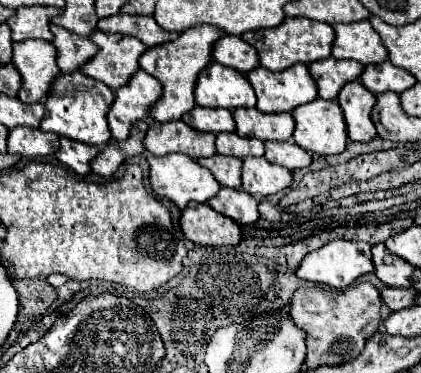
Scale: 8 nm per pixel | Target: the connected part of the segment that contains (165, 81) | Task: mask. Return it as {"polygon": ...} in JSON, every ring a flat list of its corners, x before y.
{"polygon":[[198,25,194,29,188,29,180,33,176,41,156,45,146,49,140,57,140,69,144,69,148,75,156,77,162,83,162,95,160,99,150,107,148,115,152,121,168,123,174,119,180,119,188,109,192,109,194,103,194,85,198,79,198,73,212,61,212,45,216,39,222,37,222,31,212,27,212,25]]}

